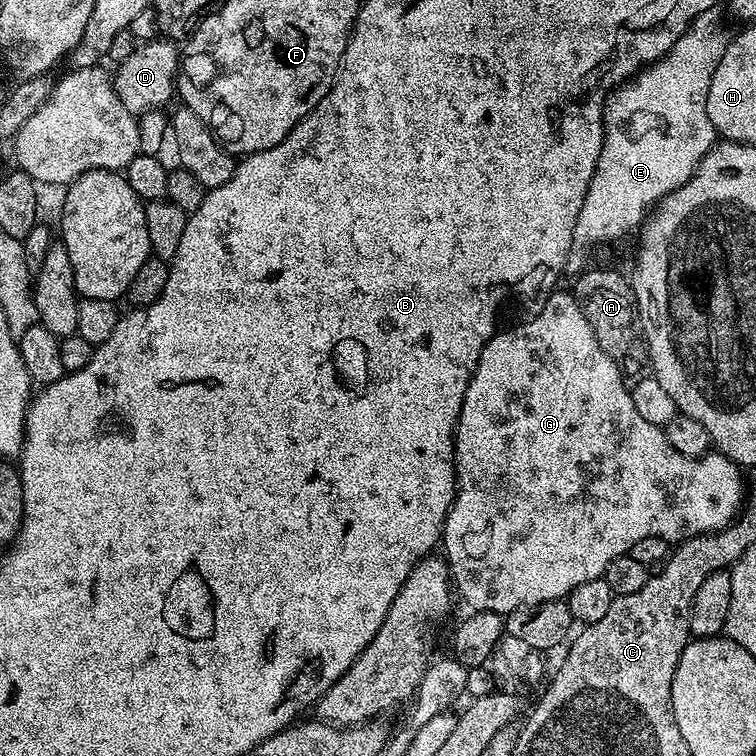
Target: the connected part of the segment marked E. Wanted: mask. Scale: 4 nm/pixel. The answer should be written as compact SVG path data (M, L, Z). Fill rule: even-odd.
M706 10L701 16L695 17L687 31L682 34L682 38L688 40L688 42L686 42L686 50L688 50L688 46L694 48L694 42L692 42L694 38L698 40L698 56L696 56L696 58L698 58L698 64L688 64L688 56L684 56L684 42L682 42L682 38L678 38L672 49L667 53L667 55L665 55L666 62L670 62L670 64L664 64L660 60L657 60L647 68L641 68L632 79L625 80L624 83L621 84L619 88L615 89L615 91L609 95L608 99L605 100L602 154L598 154L598 166L594 170L594 176L590 178L590 184L586 190L584 201L582 202L582 210L578 210L578 222L574 222L572 249L568 255L568 261L564 263L564 272L567 273L567 275L570 274L569 277L575 278L579 276L581 272L589 267L590 261L588 261L588 255L591 254L592 247L594 247L595 244L604 244L607 240L620 240L627 234L627 232L634 231L633 233L635 233L637 229L643 225L646 219L646 213L649 211L650 206L655 205L656 201L660 200L661 197L676 190L678 186L685 184L685 182L696 172L696 167L700 165L702 158L706 158L706 154L712 149L712 145L717 143L718 133L716 127L712 125L710 118L706 114L706 98L708 97L708 91L710 90L710 78L714 78L714 70L718 70L718 62L726 50L729 37L727 35L724 36L724 28L718 21L716 21L716 14L715 11ZM648 110L652 110L652 112L664 116L664 120L668 122L668 128L656 132L656 136L648 136Z

